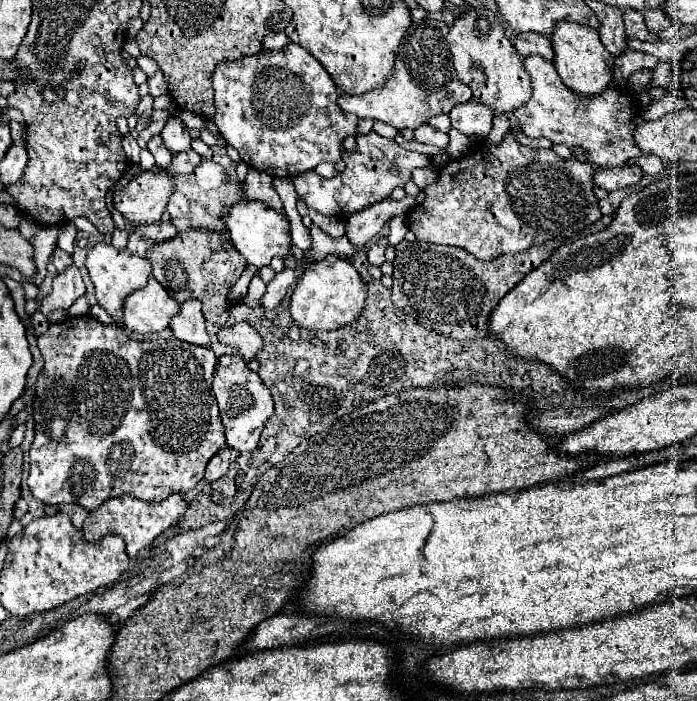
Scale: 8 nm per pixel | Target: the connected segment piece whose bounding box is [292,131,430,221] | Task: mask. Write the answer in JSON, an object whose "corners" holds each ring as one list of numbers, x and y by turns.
{"corners":[[374,131,356,137,356,151,352,155,344,155,344,161,346,161,346,169,332,179,324,179,314,171,296,175,292,179,296,193,306,201,308,209,314,209,326,217,334,217,338,221,346,221,350,215,390,197,394,187,404,187,412,179,412,171,416,167,430,165,428,155,408,151,400,147,394,139,380,137]]}

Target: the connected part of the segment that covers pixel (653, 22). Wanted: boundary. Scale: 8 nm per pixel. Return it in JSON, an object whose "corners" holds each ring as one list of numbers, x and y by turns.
{"corners":[[648,9,644,11,644,21,650,33,660,33,670,25,670,19,666,19,666,13,662,9]]}

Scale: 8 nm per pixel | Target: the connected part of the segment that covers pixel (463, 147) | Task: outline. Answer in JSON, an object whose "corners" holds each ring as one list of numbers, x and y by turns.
{"corners":[[450,129,450,131,448,131,448,137,450,137,450,145,446,147,446,153,450,155,450,159,458,159,458,157,466,155,466,151,470,151,470,147,472,147,470,137,462,135,462,133,456,131,456,129]]}

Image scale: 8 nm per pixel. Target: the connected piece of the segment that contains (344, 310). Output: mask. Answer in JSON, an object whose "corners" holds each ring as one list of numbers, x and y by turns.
{"corners":[[328,255,324,261,308,267,296,283,296,289,290,297,290,315,302,329,332,331,354,321,364,307,364,299,366,287,354,265,336,255]]}

